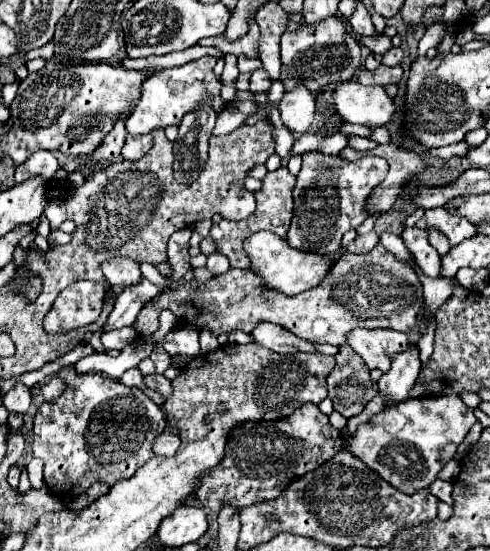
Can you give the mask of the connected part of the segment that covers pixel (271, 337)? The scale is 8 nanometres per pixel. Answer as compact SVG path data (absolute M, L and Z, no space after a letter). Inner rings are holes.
M259 323L257 331L253 331L251 335L255 337L255 343L281 355L295 353L295 351L315 353L313 343L305 339L297 339L297 335L289 335L289 331L281 331L281 327L273 327L273 323Z

